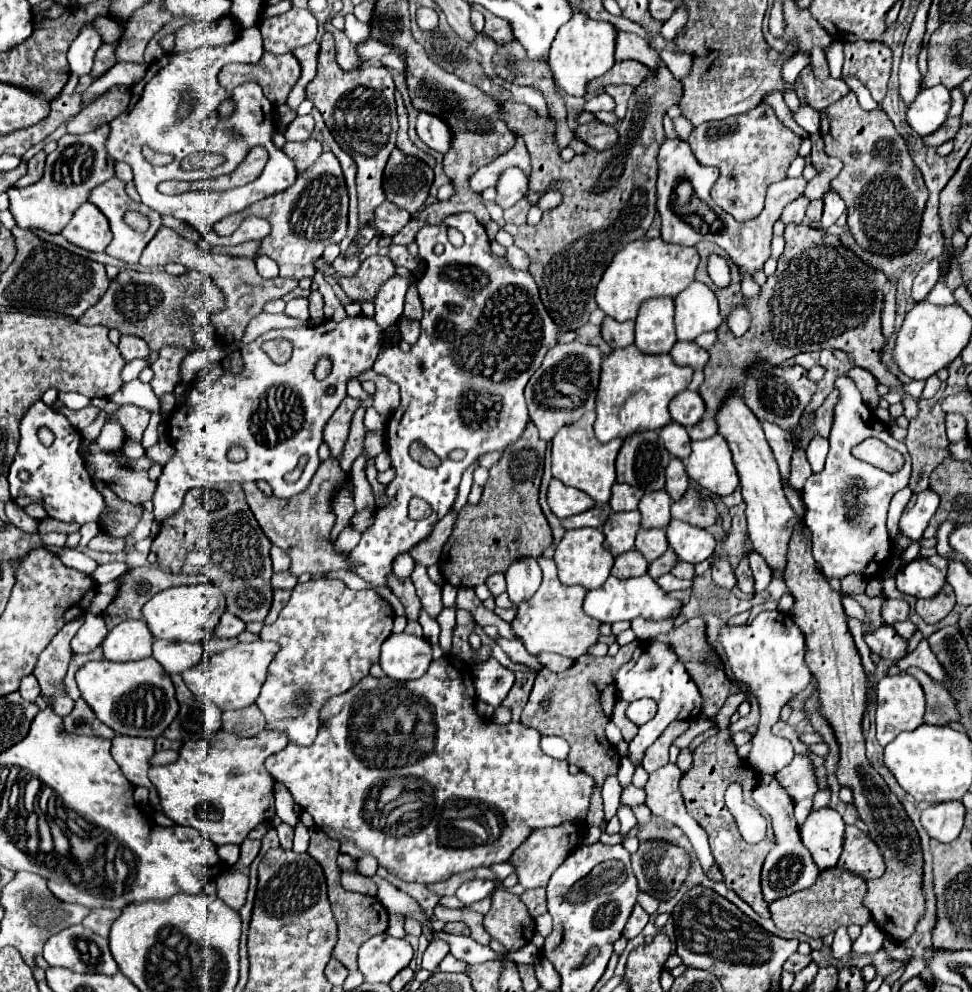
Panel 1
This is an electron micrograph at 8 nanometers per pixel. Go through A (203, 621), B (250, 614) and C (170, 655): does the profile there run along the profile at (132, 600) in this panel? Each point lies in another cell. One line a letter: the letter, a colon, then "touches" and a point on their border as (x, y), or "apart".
A: touches (166, 589)
B: touches (183, 573)
C: apart

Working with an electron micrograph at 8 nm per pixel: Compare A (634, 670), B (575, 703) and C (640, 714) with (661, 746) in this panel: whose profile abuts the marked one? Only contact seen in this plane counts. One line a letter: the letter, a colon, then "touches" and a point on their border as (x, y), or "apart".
A: touches (662, 733)
B: apart
C: apart

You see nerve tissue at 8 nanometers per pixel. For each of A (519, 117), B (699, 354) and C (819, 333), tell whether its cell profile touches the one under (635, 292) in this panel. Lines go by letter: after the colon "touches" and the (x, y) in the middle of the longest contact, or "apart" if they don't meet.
A: touches (607, 268)
B: apart
C: touches (699, 261)

